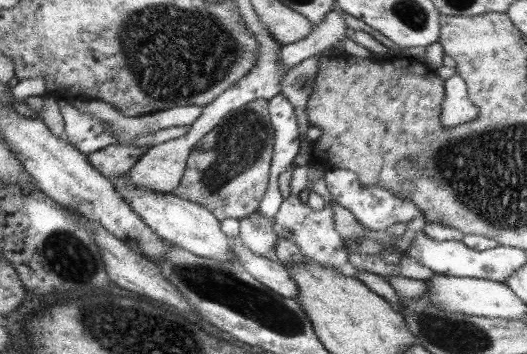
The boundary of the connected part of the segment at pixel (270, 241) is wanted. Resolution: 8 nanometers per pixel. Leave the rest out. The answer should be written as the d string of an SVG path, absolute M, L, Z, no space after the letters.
M256 212L238 220L238 235L240 241L256 255L264 256L273 250L277 242L277 231L273 218L260 217Z

